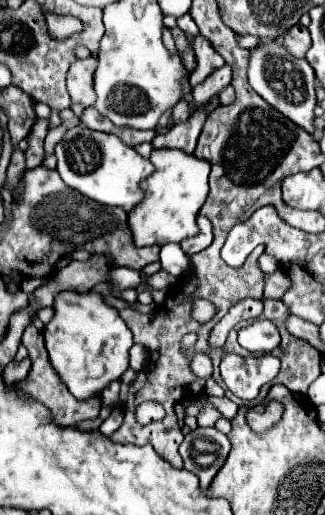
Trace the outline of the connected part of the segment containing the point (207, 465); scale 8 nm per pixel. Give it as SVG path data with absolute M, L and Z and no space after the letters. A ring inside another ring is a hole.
M198 427L198 429L190 431L184 437L184 441L180 445L180 455L184 459L184 469L188 469L194 475L198 475L202 491L206 491L210 487L214 475L224 465L228 453L230 453L230 447L232 447L230 445L230 439L224 433L216 431L214 427L212 429L200 429ZM202 439L214 443L216 449L212 453L200 453L200 451L196 451L194 441L202 441Z

